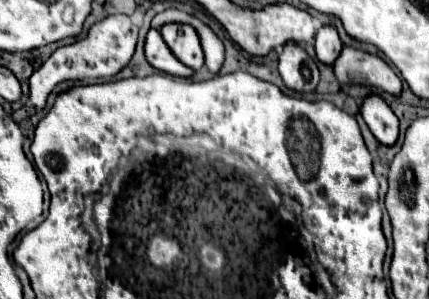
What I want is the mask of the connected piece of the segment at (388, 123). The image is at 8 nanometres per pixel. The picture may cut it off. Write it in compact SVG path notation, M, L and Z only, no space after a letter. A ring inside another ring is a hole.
M368 95L362 101L360 115L382 145L394 145L398 137L398 117L380 95Z

